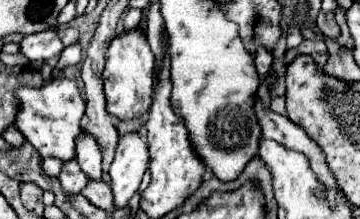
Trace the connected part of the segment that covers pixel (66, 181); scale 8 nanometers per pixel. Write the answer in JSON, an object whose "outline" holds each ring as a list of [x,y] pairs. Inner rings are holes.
{"outline":[[[68,160],[64,166],[62,166],[62,172],[58,176],[64,192],[70,196],[70,194],[80,194],[80,190],[84,188],[84,184],[88,182],[86,174],[80,170],[78,166],[78,160]]]}

